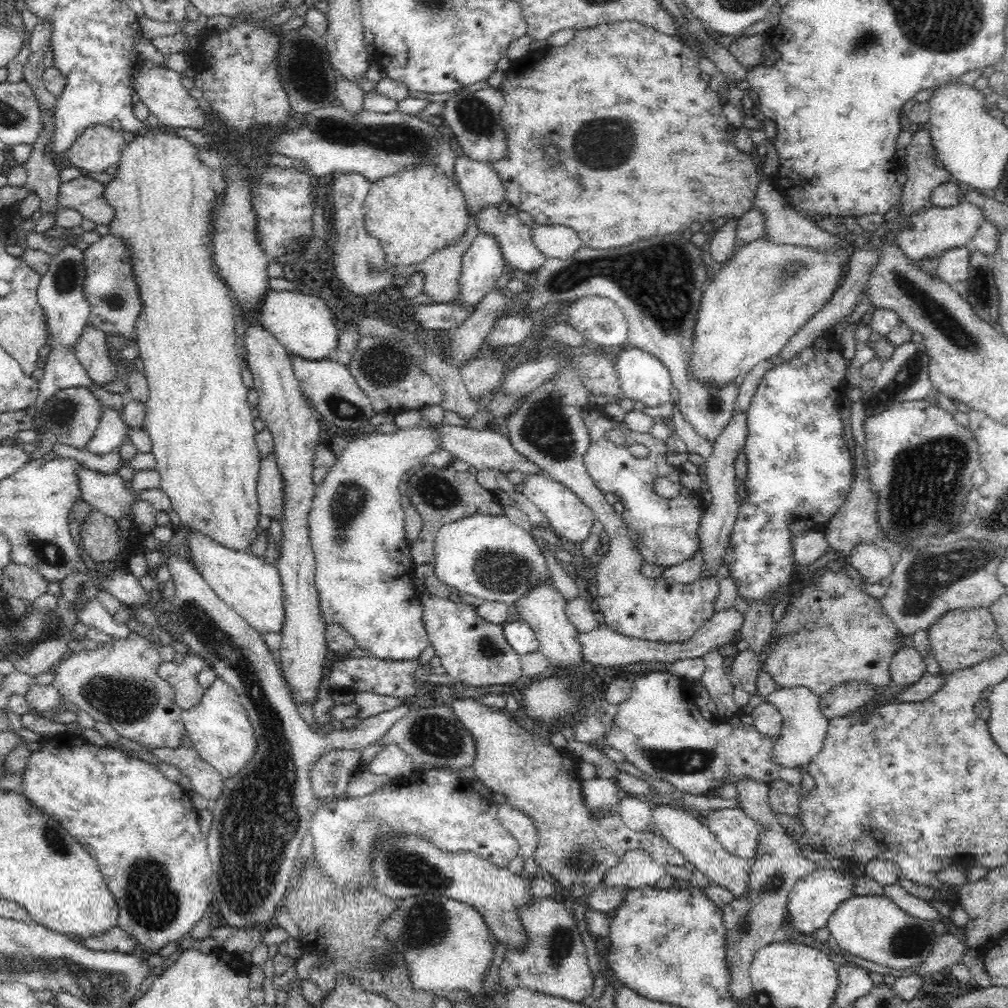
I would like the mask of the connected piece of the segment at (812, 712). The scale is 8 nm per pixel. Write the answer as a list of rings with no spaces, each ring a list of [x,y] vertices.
[[[805,687],[782,688],[774,690],[768,696],[751,695],[749,702],[740,710],[751,715],[756,706],[762,702],[776,706],[783,718],[782,730],[780,730],[778,738],[772,741],[771,762],[775,766],[782,766],[783,768],[807,768],[812,762],[813,756],[820,752],[827,735],[828,722],[818,708],[819,696]]]

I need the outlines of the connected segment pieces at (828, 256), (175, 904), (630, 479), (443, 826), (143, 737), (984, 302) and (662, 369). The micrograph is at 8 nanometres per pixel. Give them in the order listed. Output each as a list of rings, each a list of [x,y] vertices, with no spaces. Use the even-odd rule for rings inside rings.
[[[765,236],[748,242],[727,260],[710,284],[703,290],[694,327],[692,369],[701,382],[726,386],[736,376],[748,374],[753,366],[776,356],[783,346],[806,324],[837,291],[837,283],[844,277],[842,267],[849,264],[847,248],[820,252],[808,246],[792,246],[770,242]]]
[[[64,732],[51,738],[48,737],[41,741],[41,747],[38,750],[29,754],[30,758],[25,765],[25,770],[21,772],[22,794],[34,803],[34,806],[41,808],[44,814],[56,819],[58,824],[94,858],[107,887],[114,895],[116,905],[118,905],[118,927],[130,934],[130,937],[134,937],[134,941],[138,941],[138,949],[142,949],[142,952],[156,954],[170,942],[179,941],[184,934],[188,934],[198,924],[198,920],[204,916],[206,908],[214,900],[211,889],[212,861],[208,854],[206,836],[198,825],[198,813],[196,807],[192,805],[191,792],[184,783],[170,781],[156,766],[144,762],[144,760],[130,757],[112,747],[91,745],[81,737],[78,740],[72,740],[73,736],[72,733]]]
[[[596,409],[584,410],[584,424],[590,435],[590,446],[583,456],[583,463],[590,475],[590,479],[602,493],[615,494],[622,505],[624,513],[621,518],[630,533],[634,543],[638,543],[636,549],[644,563],[656,564],[662,568],[670,568],[689,560],[699,549],[698,528],[702,524],[704,506],[699,496],[682,490],[676,498],[664,500],[654,494],[656,478],[666,478],[674,484],[680,484],[680,470],[666,464],[666,446],[662,442],[656,442],[650,433],[632,432],[628,425],[621,422],[612,422],[606,416],[596,418]],[[618,429],[627,437],[623,445],[614,445],[612,441],[604,439],[604,433],[608,430]],[[628,444],[642,444],[650,450],[648,458],[634,458],[628,450]]]
[[[415,769],[407,778],[391,779],[382,787],[361,797],[342,797],[329,800],[318,807],[311,815],[309,832],[313,838],[313,853],[317,854],[321,870],[325,871],[340,888],[356,883],[358,887],[376,884],[370,870],[370,854],[374,854],[374,842],[384,834],[420,834],[425,835],[440,850],[468,850],[480,858],[492,862],[494,866],[508,868],[518,856],[518,843],[510,832],[502,826],[498,817],[498,807],[486,797],[460,779],[459,772],[446,769]]]
[[[131,632],[128,640],[113,641],[106,648],[68,654],[53,669],[54,680],[51,684],[71,708],[88,712],[96,722],[108,722],[119,736],[139,742],[147,748],[174,749],[180,746],[180,738],[185,730],[181,719],[184,710],[175,702],[174,689],[157,673],[161,662],[158,646],[152,640],[140,638],[138,634]]]
[[[975,248],[970,250],[969,286],[966,299],[980,318],[992,324],[998,322],[1000,299],[992,276],[990,258]]]
[[[633,346],[624,347],[614,361],[624,398],[644,402],[647,407],[668,404],[671,376],[662,361]]]

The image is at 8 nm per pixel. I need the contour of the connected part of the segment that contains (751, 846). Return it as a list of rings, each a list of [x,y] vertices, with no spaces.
[[[736,807],[710,811],[706,825],[728,854],[750,860],[756,858],[761,834],[765,830],[761,823],[750,818],[744,810]]]

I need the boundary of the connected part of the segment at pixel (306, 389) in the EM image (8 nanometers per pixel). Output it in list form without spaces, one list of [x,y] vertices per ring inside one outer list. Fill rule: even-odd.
[[[291,356],[291,363],[296,378],[299,380],[299,387],[319,417],[340,428],[363,430],[367,420],[375,415],[375,408],[369,396],[364,394],[353,375],[350,374],[348,367],[340,364],[334,357],[326,357],[321,361],[307,361],[302,357]]]

